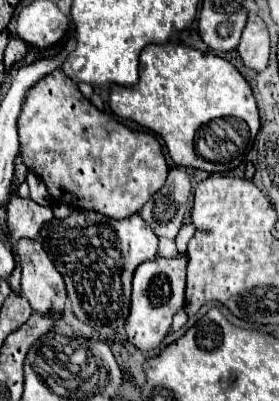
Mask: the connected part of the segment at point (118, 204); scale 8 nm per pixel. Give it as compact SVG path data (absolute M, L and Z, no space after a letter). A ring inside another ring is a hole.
M53 70L29 88L17 118L17 132L25 166L41 176L55 202L73 204L73 208L95 210L115 220L127 218L139 212L167 178L167 162L159 140L149 132L133 132L111 114L99 112L63 70Z

